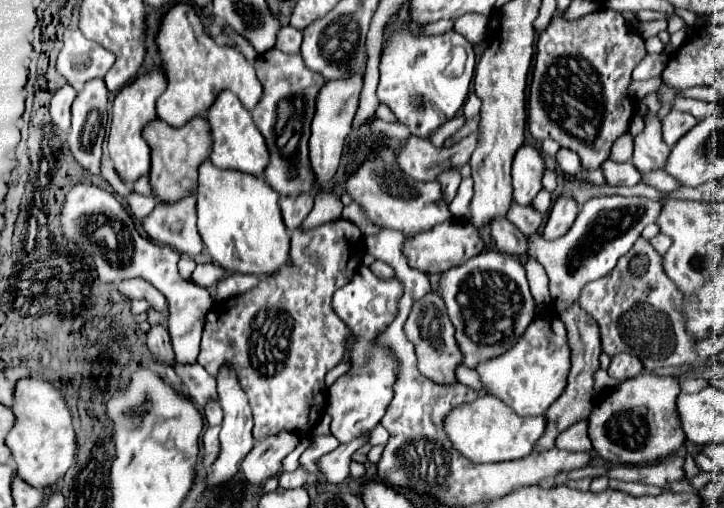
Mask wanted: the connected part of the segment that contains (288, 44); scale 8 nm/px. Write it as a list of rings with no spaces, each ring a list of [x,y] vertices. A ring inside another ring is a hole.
[[[285,25],[281,33],[277,35],[277,49],[283,49],[283,53],[299,53],[301,51],[301,37],[303,33],[291,25]]]

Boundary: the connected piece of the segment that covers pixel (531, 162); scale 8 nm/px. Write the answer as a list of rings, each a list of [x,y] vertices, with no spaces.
[[[523,145],[515,153],[511,179],[513,179],[513,199],[519,205],[529,205],[535,195],[543,189],[541,179],[545,173],[545,159],[533,145]]]

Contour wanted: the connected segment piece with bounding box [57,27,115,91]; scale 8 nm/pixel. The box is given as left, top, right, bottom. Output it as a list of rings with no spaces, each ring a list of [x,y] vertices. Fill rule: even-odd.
[[[69,27],[65,31],[65,45],[57,59],[57,71],[69,85],[73,85],[73,89],[81,91],[87,81],[97,77],[103,79],[113,61],[113,53],[85,39],[77,27]]]

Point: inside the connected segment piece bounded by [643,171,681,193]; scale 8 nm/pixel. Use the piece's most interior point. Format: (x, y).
(660, 179)

